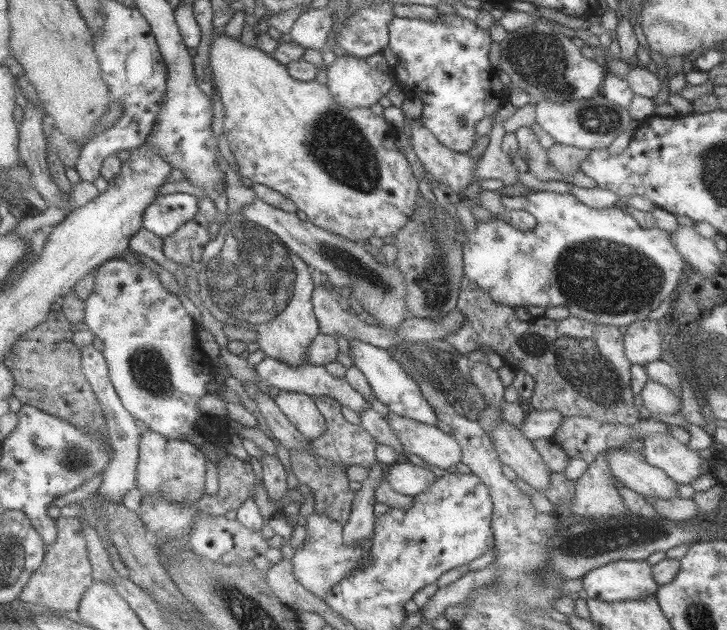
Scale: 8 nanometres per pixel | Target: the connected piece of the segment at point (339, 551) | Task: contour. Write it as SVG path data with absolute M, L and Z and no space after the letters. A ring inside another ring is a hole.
M313 512L307 518L308 537L303 546L296 550L292 563L297 580L306 586L313 594L324 601L326 594L331 593L342 579L347 578L355 567L368 563L368 550L372 545L371 538L366 538L362 544L347 546L343 542L344 524L333 520L327 513Z

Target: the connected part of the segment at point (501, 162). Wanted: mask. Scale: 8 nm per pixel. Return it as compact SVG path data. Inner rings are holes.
M505 101L490 114L491 129L488 133L488 143L482 156L475 162L475 169L473 169L475 180L501 180L503 186L517 184L519 173L511 163L510 157L501 150L501 138L504 134L503 120L509 118L515 109L515 106Z

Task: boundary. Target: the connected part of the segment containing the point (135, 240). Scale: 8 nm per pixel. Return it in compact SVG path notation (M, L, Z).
M141 228L141 230L133 236L132 240L129 240L128 251L143 254L168 272L177 272L177 270L182 268L182 265L170 258L167 258L167 255L164 253L163 246L163 237L150 232L147 228Z

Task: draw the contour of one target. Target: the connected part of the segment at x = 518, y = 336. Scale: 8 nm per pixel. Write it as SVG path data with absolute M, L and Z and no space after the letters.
M464 274L458 287L459 296L455 310L461 314L462 323L457 330L443 338L456 349L457 355L471 352L478 346L489 346L505 364L532 376L536 384L528 401L534 410L555 410L562 416L584 416L603 423L629 426L635 426L643 420L633 405L634 394L630 389L631 364L625 356L622 335L617 326L597 325L570 315L562 320L550 320L544 317L522 321L513 316L514 310L509 306L493 302L487 292L483 292Z

